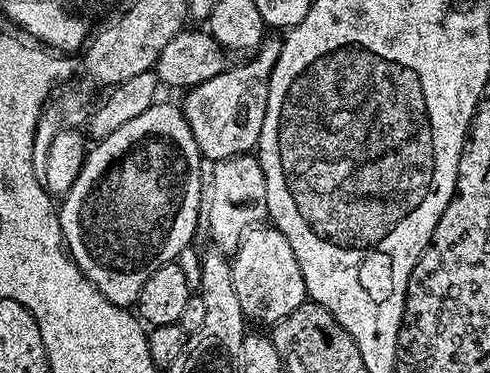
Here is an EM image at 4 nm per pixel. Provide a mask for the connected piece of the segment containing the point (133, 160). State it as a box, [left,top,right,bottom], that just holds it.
[58,102,205,309]

